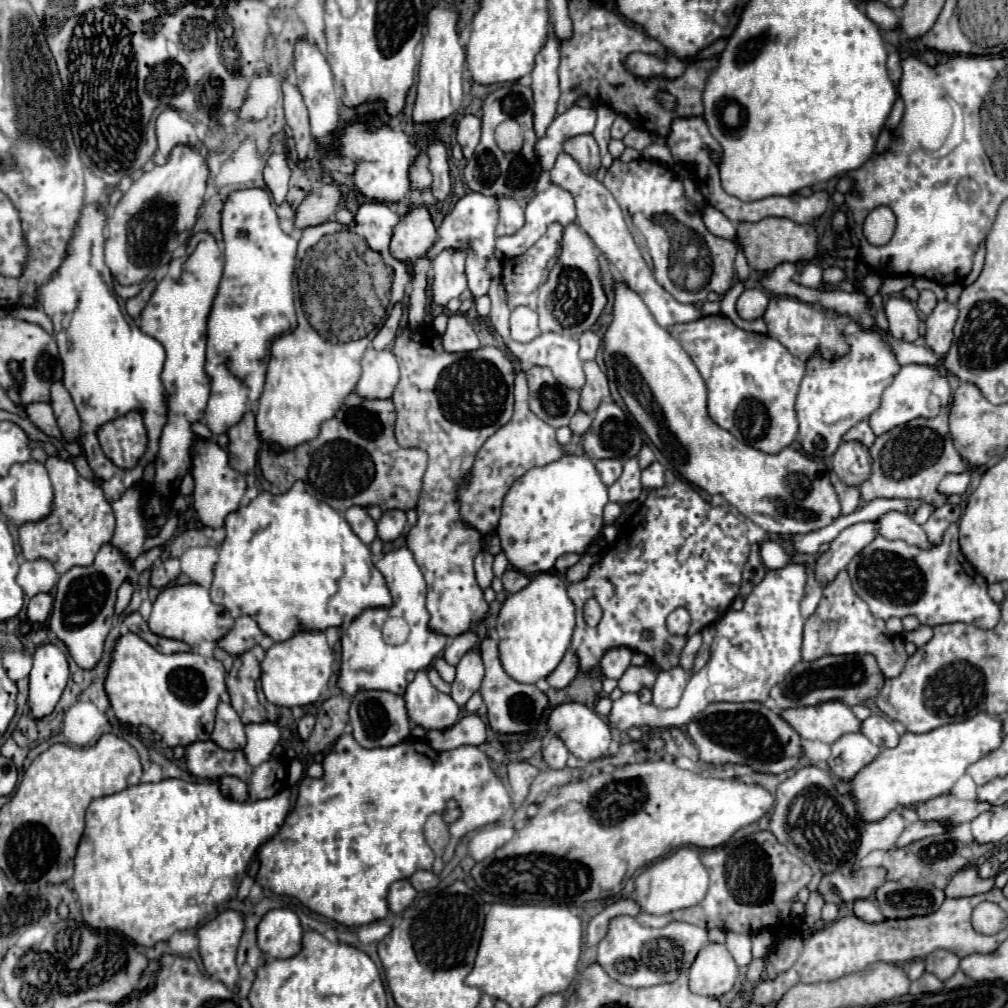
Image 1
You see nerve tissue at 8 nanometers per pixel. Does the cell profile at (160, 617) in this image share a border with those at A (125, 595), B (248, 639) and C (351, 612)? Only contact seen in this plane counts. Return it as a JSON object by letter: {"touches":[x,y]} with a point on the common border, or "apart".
{"A":"apart","B":{"touches":[226,633]},"C":{"touches":[220,605]}}

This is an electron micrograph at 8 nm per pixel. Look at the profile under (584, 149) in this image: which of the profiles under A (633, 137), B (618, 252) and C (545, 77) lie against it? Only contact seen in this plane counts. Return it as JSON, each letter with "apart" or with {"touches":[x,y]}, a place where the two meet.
{"A":"apart","B":{"touches":[577,163]},"C":"apart"}

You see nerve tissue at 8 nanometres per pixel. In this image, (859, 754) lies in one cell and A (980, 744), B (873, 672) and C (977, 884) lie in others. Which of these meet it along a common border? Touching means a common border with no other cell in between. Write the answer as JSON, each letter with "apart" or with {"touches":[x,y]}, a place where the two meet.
{"A":{"touches":[865,766]},"B":"apart","C":"apart"}

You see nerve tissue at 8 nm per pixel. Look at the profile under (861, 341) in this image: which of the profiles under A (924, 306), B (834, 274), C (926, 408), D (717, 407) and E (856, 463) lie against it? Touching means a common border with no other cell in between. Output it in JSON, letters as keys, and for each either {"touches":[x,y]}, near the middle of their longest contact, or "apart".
{"A":"apart","B":"apart","C":{"touches":[882,391]},"D":{"touches":[795,402]},"E":{"touches":[835,450]}}

